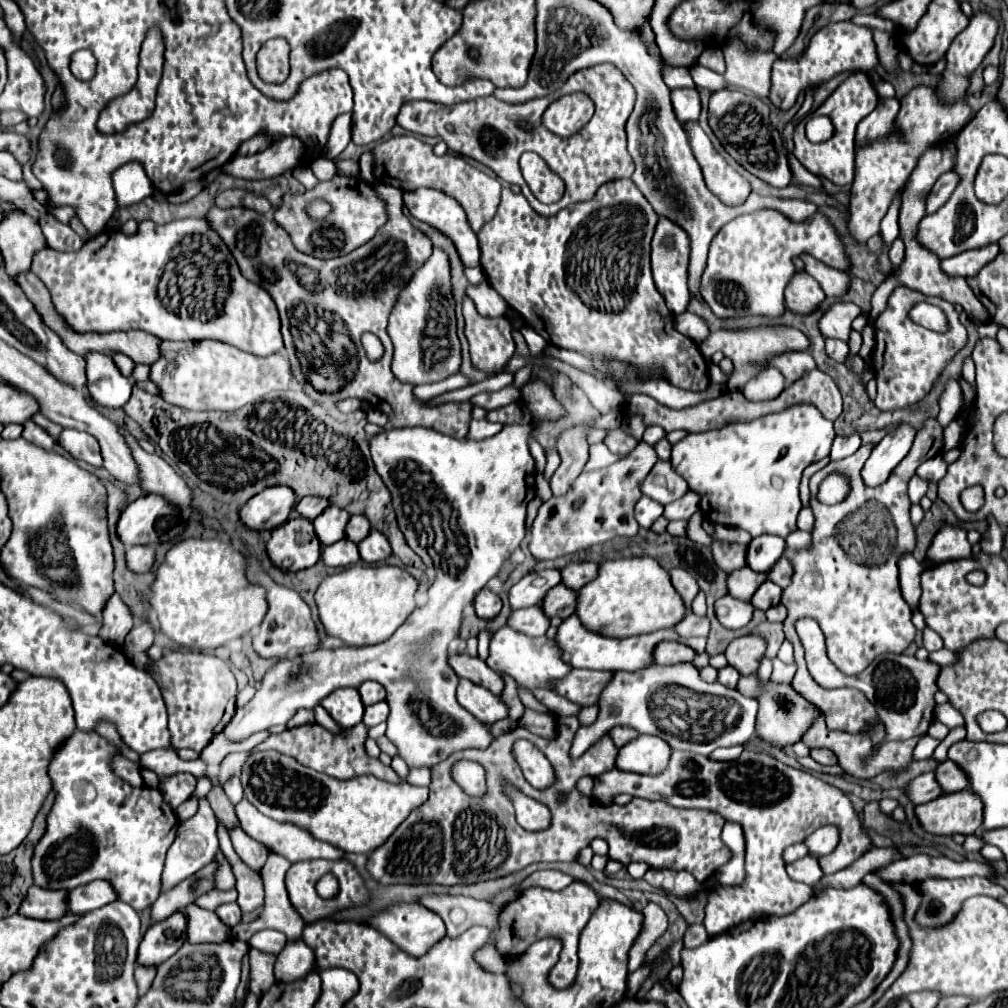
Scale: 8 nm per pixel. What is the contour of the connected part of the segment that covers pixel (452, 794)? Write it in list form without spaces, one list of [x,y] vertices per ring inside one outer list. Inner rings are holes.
[[[564,718],[558,738],[548,740],[518,726],[508,734],[496,738],[486,750],[462,750],[448,760],[432,768],[430,798],[396,828],[386,844],[376,848],[368,858],[368,872],[380,884],[476,884],[484,880],[496,880],[514,874],[534,862],[576,862],[578,852],[586,848],[592,838],[604,838],[608,842],[608,858],[620,864],[634,860],[650,864],[650,868],[674,868],[692,872],[698,882],[716,874],[732,852],[720,840],[724,818],[710,810],[684,810],[674,808],[662,800],[650,802],[632,798],[626,806],[600,806],[592,798],[580,796],[576,782],[582,776],[600,775],[602,770],[614,768],[618,748],[604,736],[594,748],[580,758],[570,758],[568,750],[572,738],[580,728],[578,718]],[[516,740],[528,740],[536,744],[556,770],[558,782],[548,790],[532,788],[512,754]],[[608,750],[608,752],[604,752]],[[458,760],[476,760],[486,768],[488,794],[484,798],[470,798],[452,778],[452,766]],[[506,786],[524,792],[530,798],[540,798],[552,812],[552,826],[542,832],[528,832],[516,824],[512,800],[506,796]]]

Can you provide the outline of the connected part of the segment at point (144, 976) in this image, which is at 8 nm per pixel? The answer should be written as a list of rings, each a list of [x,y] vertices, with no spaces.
[[[140,964],[136,966],[134,976],[136,976],[136,984],[138,984],[140,996],[148,992],[148,988],[150,988],[150,984],[154,980],[154,974],[156,974],[156,968],[154,966],[140,966]]]

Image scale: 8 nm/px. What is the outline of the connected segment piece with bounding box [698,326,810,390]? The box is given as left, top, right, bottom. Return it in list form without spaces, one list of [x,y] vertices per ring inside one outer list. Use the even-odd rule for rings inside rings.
[[[774,326],[774,328],[752,328],[752,330],[734,330],[734,332],[732,330],[710,332],[708,338],[698,348],[706,360],[710,360],[714,352],[722,352],[726,358],[730,358],[734,364],[734,370],[732,370],[732,380],[728,380],[726,386],[728,390],[742,390],[750,378],[754,378],[760,370],[766,368],[770,358],[784,352],[804,352],[810,348],[810,340],[804,332],[796,328]]]

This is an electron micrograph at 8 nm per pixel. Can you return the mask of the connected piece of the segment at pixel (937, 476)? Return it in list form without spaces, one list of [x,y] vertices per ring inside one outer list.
[[[936,456],[936,458],[930,458],[928,462],[920,464],[920,468],[916,470],[916,474],[928,482],[940,482],[944,478],[948,470],[948,464],[944,462],[942,456]]]

